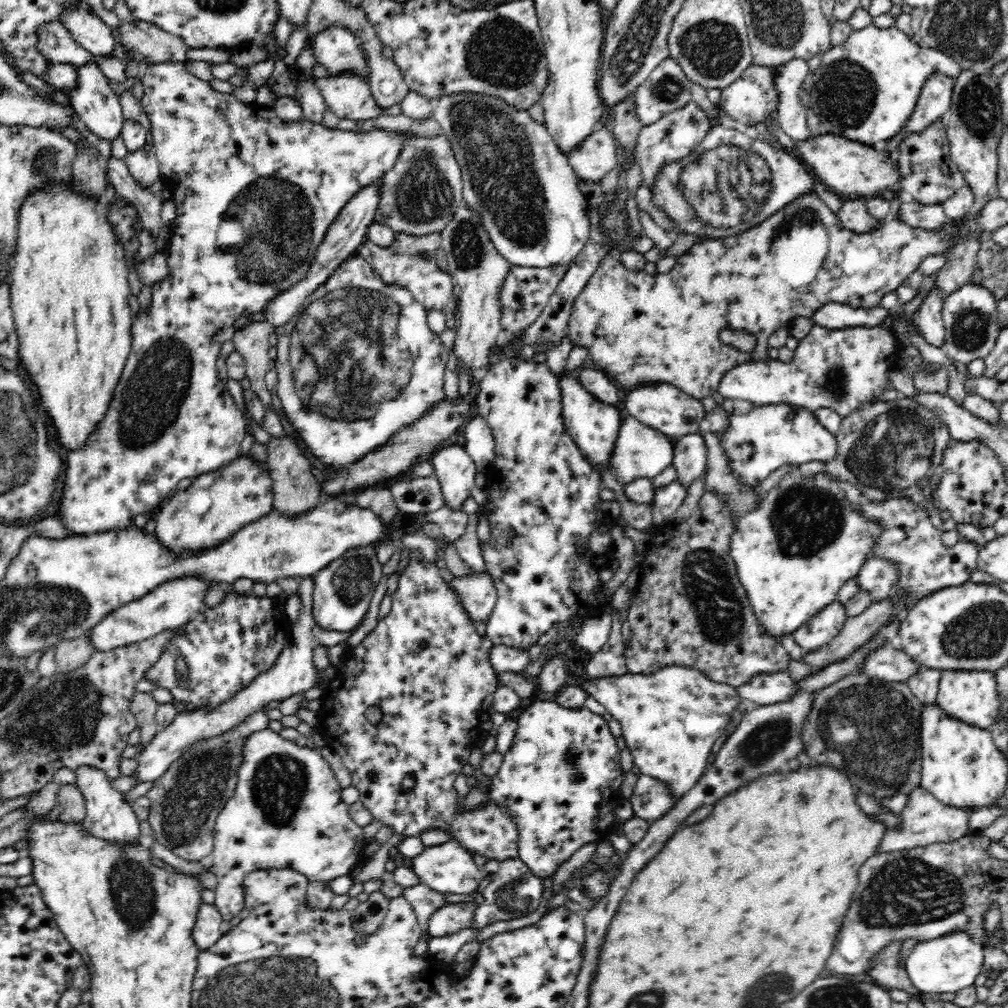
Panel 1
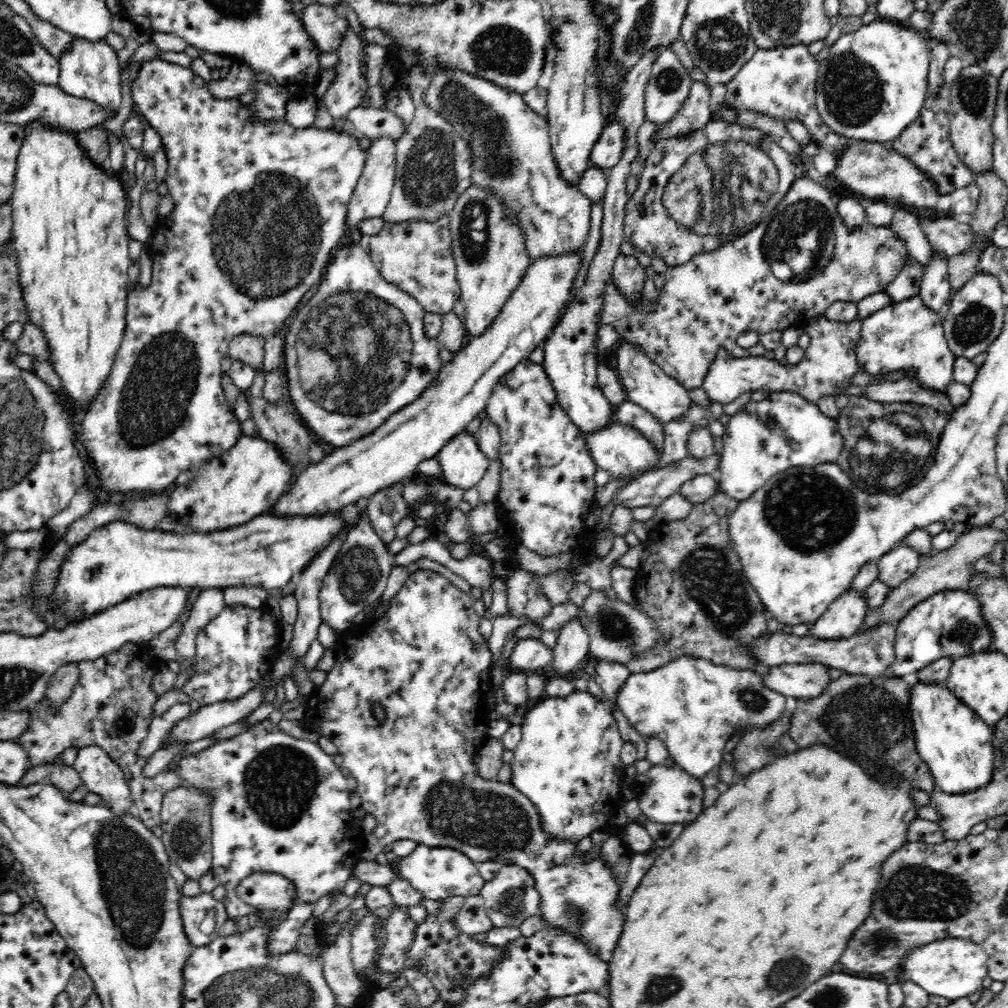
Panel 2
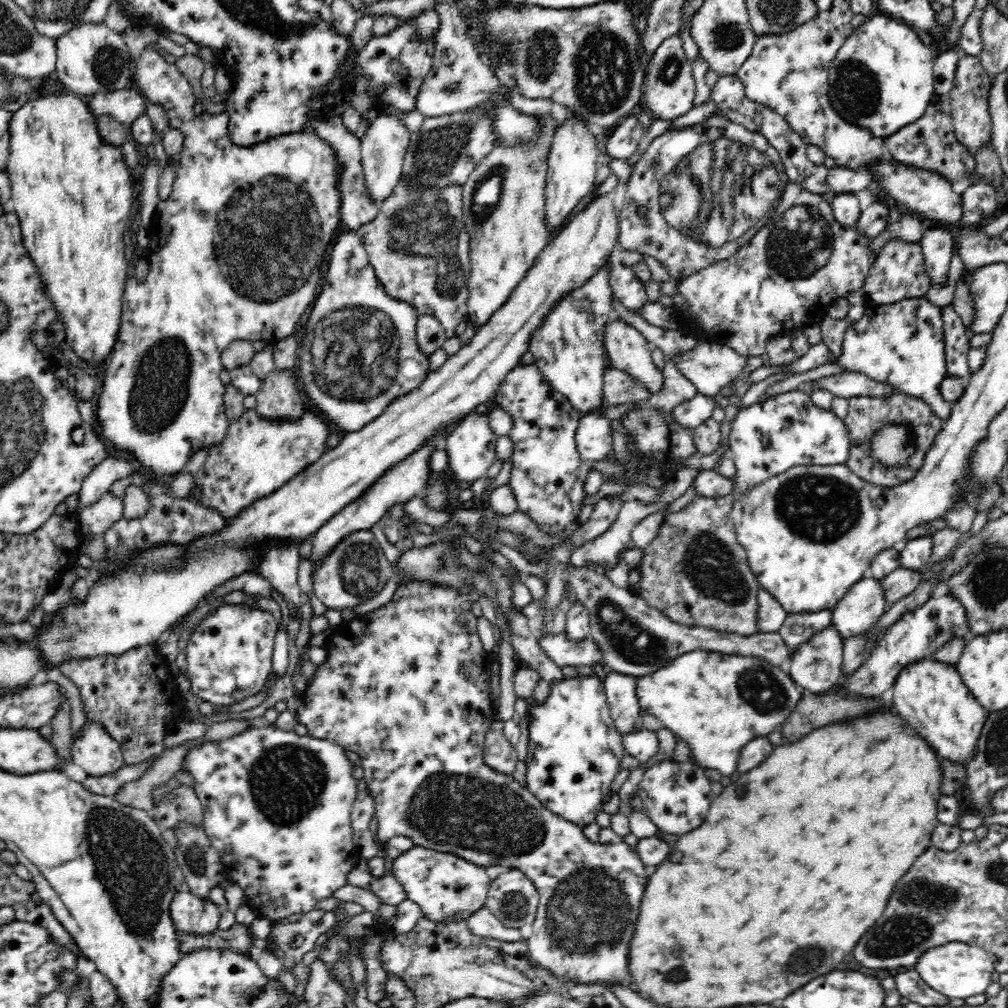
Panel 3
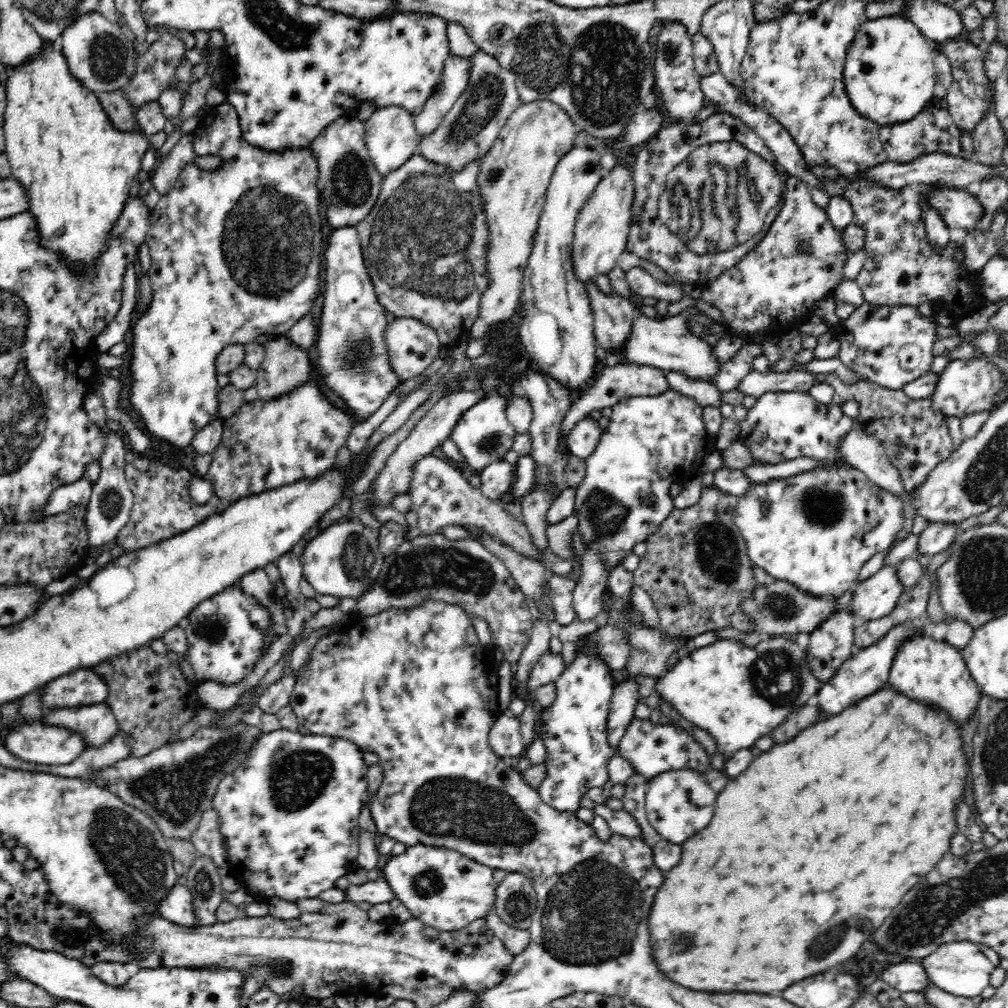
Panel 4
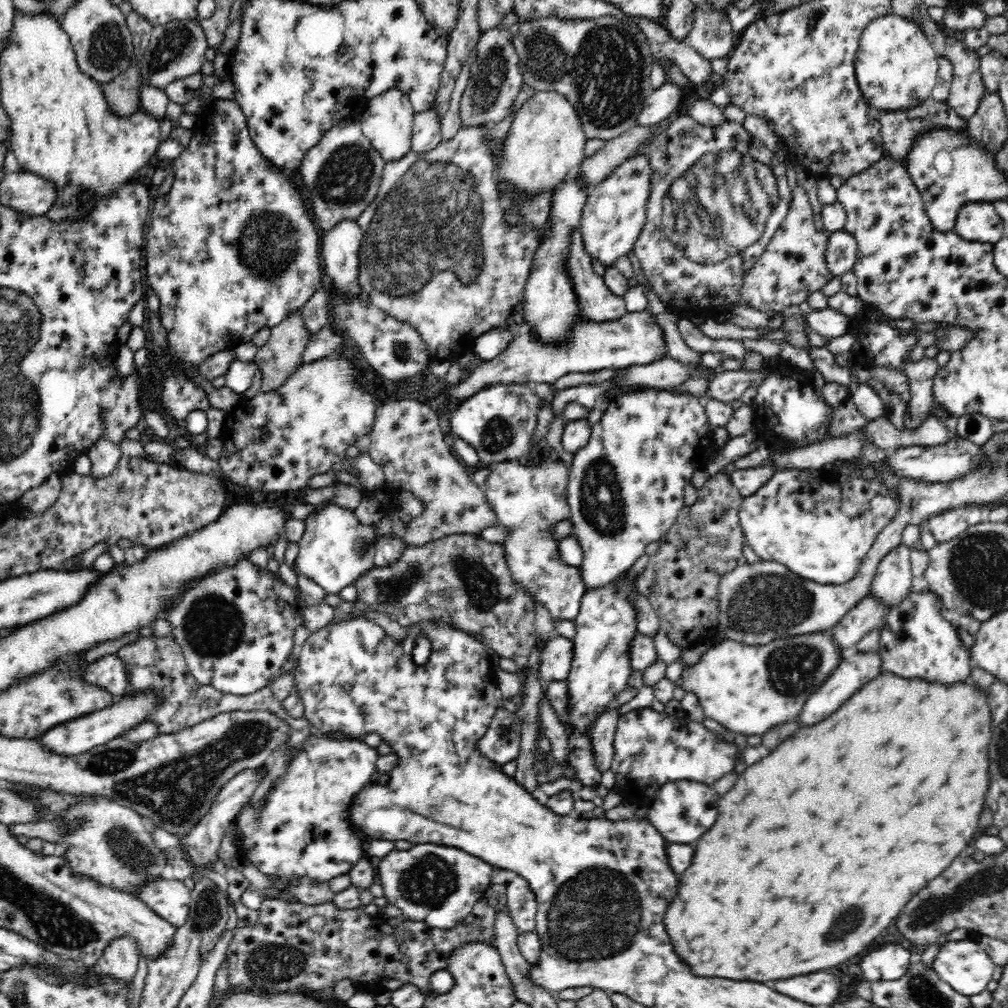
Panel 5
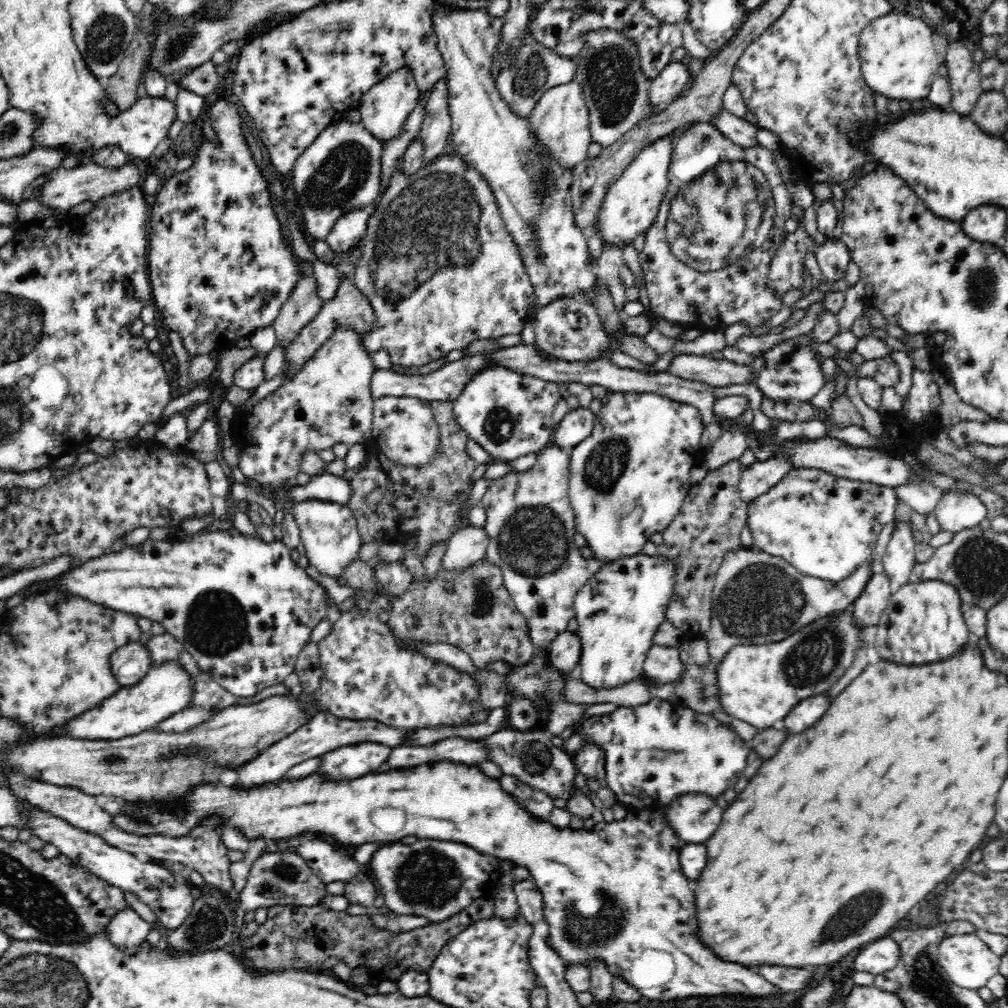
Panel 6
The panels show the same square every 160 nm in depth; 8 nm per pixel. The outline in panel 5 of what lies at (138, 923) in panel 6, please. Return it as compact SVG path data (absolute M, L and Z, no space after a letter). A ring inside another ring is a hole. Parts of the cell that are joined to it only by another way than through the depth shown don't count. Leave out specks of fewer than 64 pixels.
M116 938L104 950L93 967L94 972L104 974L119 982L132 982L140 962L137 942L132 938Z

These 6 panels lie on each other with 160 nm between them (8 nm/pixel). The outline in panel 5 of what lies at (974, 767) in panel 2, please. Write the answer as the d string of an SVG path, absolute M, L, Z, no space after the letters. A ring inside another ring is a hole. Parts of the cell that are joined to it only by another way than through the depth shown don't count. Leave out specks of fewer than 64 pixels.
M930 590L911 592L904 602L893 606L880 632L882 674L894 674L904 679L924 679L946 684L946 687L965 683L972 672L970 652L952 627L949 616Z

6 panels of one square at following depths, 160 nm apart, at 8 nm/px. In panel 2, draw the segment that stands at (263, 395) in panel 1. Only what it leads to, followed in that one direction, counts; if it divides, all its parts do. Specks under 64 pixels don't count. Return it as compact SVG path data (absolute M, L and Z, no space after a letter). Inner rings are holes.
M238 335L230 341L227 355L232 361L240 360L249 364L255 371L262 371L265 340L264 336Z

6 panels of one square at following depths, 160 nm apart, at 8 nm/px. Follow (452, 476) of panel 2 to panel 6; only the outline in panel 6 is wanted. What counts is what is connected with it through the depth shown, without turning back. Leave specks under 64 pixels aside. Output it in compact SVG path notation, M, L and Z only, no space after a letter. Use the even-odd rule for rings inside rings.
M492 365L475 374L453 400L454 416L468 438L482 446L493 462L538 454L552 443L554 406L566 396L560 385Z

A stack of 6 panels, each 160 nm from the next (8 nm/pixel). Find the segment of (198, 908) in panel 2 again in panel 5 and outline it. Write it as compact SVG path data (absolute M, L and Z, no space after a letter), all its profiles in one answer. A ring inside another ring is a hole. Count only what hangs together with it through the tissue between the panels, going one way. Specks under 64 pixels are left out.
M155 878L137 892L137 897L176 927L182 926L188 918L190 889L180 880Z

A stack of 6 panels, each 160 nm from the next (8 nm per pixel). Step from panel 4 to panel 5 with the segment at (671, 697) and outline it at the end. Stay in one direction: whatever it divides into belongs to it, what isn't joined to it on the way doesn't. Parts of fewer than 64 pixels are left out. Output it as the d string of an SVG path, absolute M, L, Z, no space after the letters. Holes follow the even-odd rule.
M829 631L778 638L764 646L750 646L726 639L722 642L714 641L698 662L684 668L676 683L685 694L694 694L697 697L705 718L715 720L736 735L763 736L773 726L796 718L802 712L806 698L830 676L842 660Z

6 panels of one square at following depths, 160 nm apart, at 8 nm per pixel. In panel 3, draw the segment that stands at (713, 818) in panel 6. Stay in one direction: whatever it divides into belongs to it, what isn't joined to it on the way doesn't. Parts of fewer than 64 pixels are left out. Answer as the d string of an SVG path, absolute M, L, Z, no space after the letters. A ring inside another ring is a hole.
M664 759L659 764L646 768L637 790L641 799L644 814L658 826L659 830L668 834L686 834L698 828L713 799L712 782L705 776L705 770L690 761L680 762Z

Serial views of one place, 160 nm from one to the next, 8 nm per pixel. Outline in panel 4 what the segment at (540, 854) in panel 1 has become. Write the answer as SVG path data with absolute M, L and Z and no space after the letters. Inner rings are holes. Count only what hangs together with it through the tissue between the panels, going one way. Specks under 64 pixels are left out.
M590 649L580 651L574 662L565 667L556 680L556 696L548 708L541 708L536 725L538 738L545 746L545 777L536 791L540 798L556 810L574 813L590 788L608 782L608 761L617 753L608 741L608 715L614 682L609 669Z

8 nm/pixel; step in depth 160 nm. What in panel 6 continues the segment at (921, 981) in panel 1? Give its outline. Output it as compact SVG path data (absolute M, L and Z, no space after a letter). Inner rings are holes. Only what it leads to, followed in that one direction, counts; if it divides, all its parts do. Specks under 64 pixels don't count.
M975 934L942 939L937 962L959 988L978 991L999 974L1001 960Z

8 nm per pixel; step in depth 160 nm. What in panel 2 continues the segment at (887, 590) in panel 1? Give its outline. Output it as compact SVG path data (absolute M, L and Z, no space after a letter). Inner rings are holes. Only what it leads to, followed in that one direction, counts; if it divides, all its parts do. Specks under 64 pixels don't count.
M906 545L882 554L875 562L876 569L878 569L876 579L886 584L889 591L910 578L920 563L916 551Z

